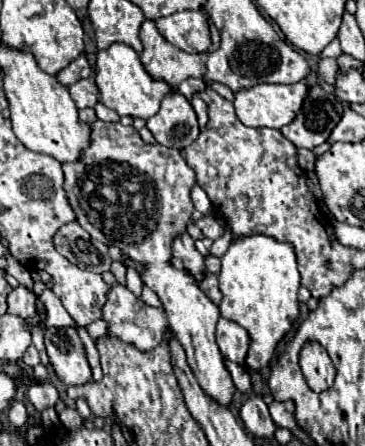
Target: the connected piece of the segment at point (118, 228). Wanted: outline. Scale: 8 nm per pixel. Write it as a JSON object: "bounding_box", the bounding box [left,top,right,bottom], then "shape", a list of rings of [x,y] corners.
{"bounding_box":[63,119,237,407],"shape":[[[97,119],[91,129],[91,147],[85,149],[81,161],[63,165],[65,191],[77,221],[93,239],[105,245],[115,245],[123,255],[145,265],[141,279],[159,295],[169,329],[183,345],[187,363],[199,387],[217,405],[229,407],[237,389],[215,343],[219,307],[205,297],[191,277],[169,265],[173,233],[187,229],[195,209],[189,197],[195,185],[193,169],[185,165],[179,149],[147,145],[133,127]]]}

